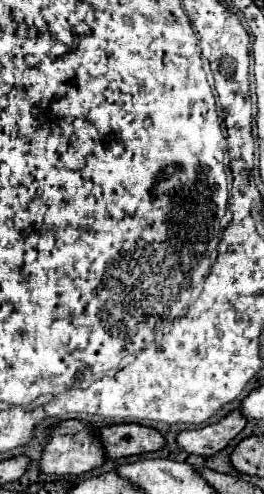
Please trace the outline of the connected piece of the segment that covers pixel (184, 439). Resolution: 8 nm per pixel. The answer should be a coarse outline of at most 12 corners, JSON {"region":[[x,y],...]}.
{"region":[[235,410],[215,424],[177,434],[189,454],[211,456],[235,438],[247,420]]}

